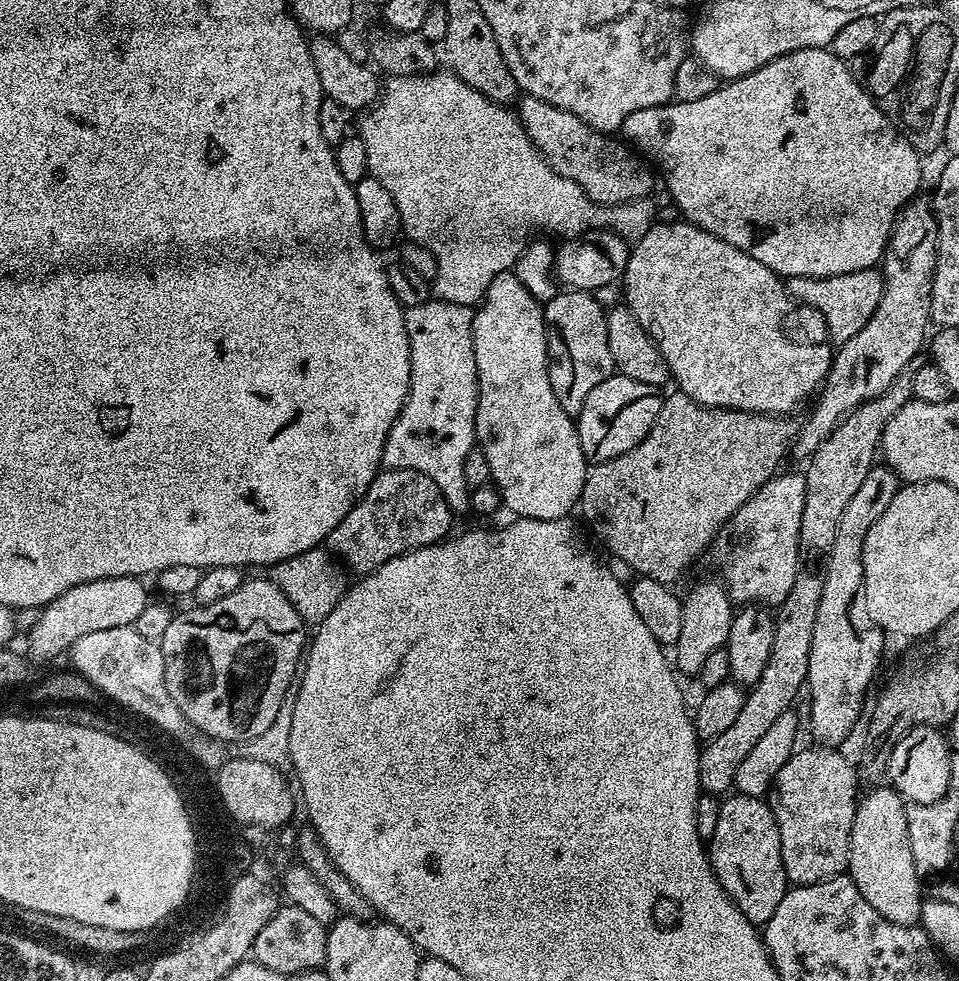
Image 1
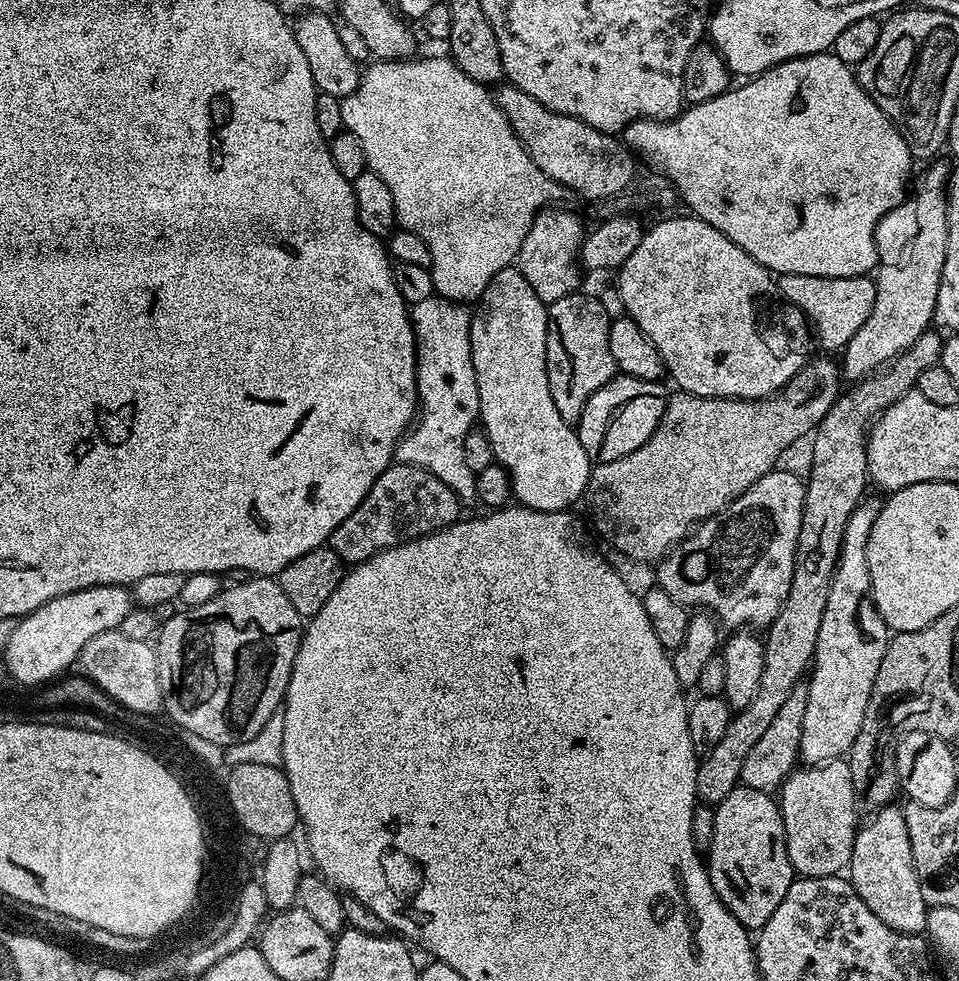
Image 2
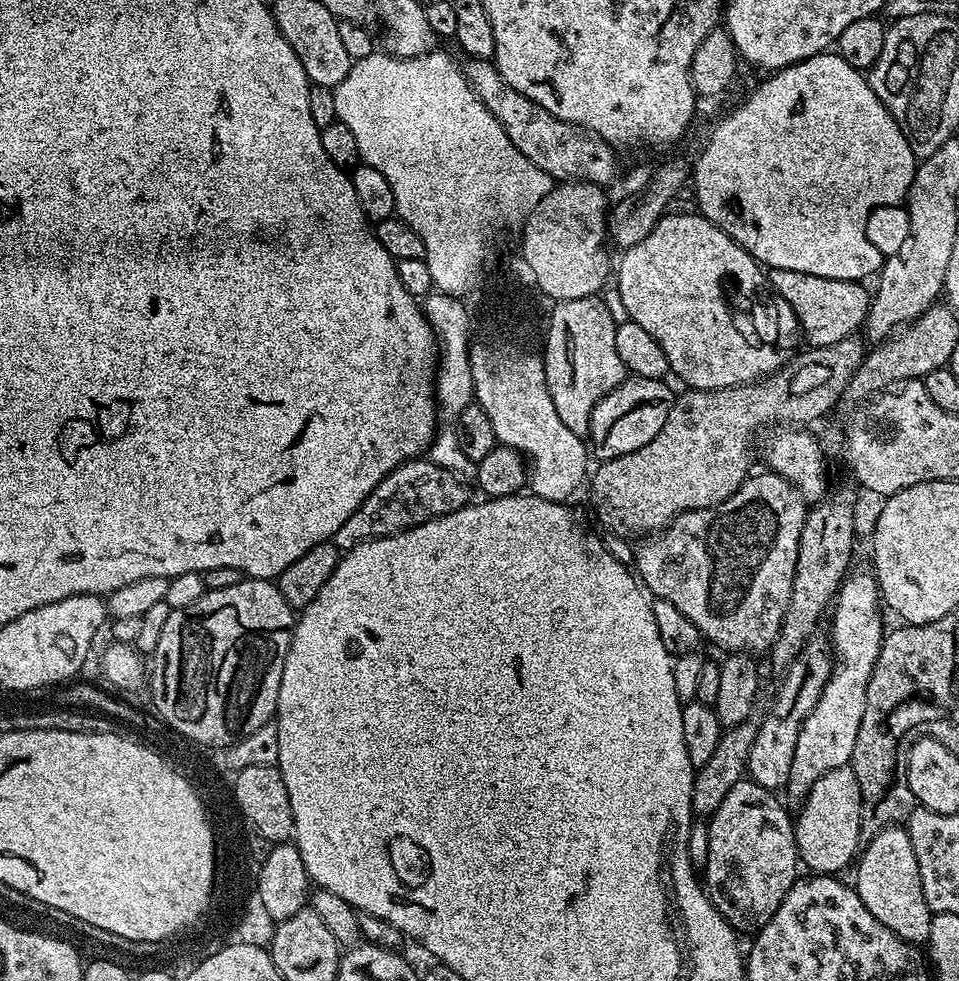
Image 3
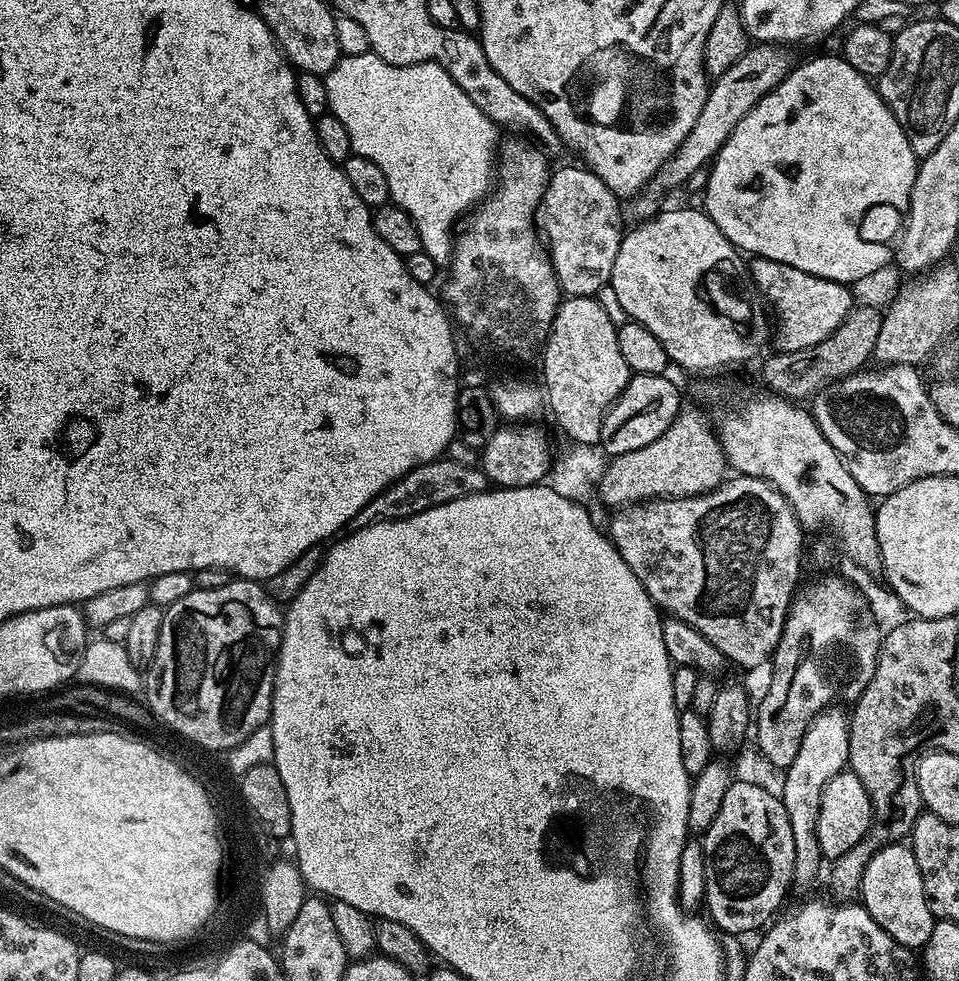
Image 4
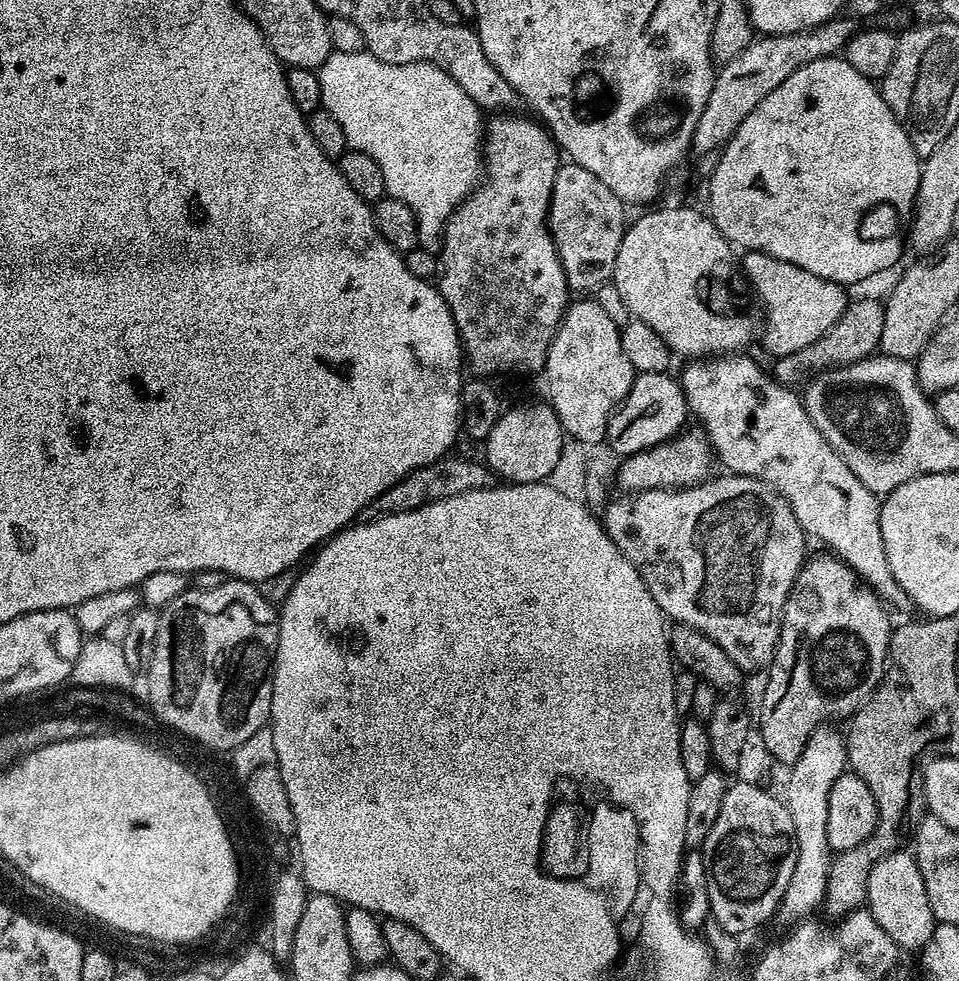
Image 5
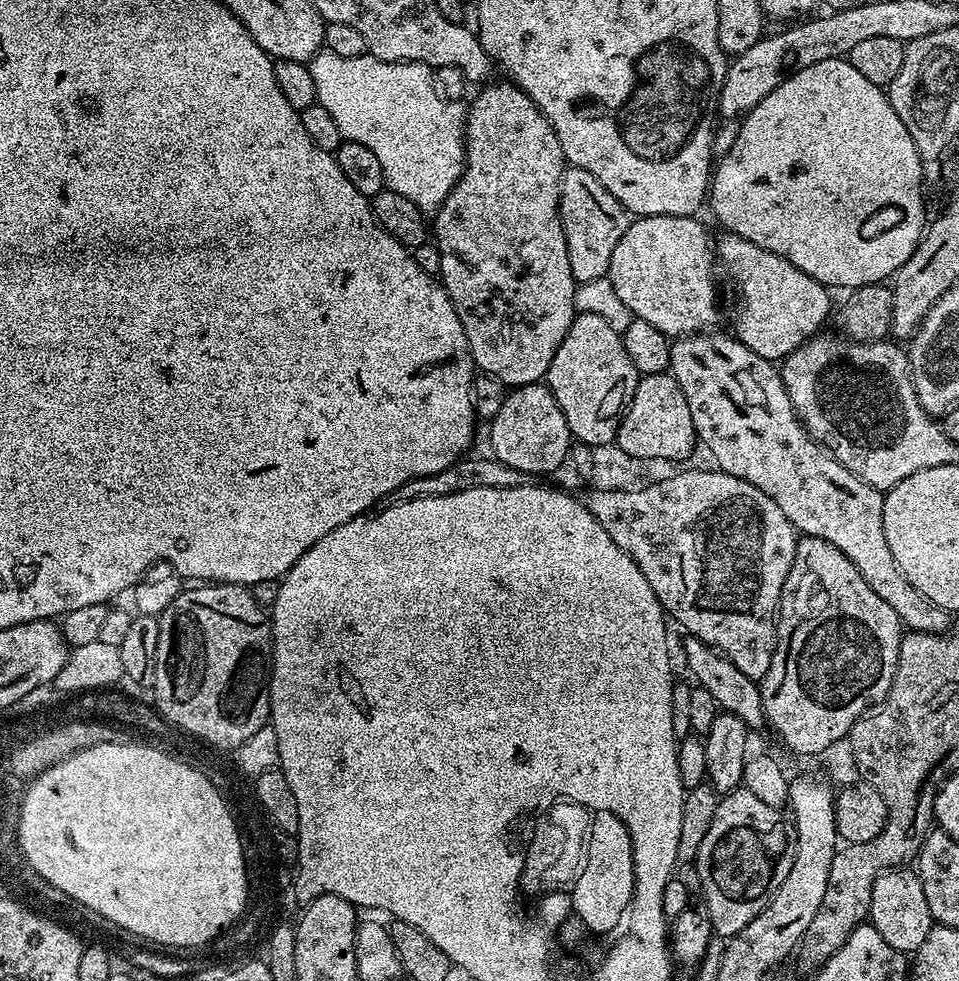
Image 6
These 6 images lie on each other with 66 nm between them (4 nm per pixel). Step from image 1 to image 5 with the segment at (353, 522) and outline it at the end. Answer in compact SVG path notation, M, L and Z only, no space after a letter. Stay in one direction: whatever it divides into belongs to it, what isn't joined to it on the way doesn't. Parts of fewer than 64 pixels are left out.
M449 454L442 460L435 460L430 466L422 466L418 470L406 474L406 478L402 478L394 486L390 486L390 490L386 490L381 496L374 498L374 502L370 502L370 506L363 508L359 519L361 521L377 520L383 516L433 504L439 500L454 498L458 494L490 488L497 483L498 478L492 473L492 469L488 467L487 463L481 462L479 459L477 459L478 461L467 460L464 456L456 455Z

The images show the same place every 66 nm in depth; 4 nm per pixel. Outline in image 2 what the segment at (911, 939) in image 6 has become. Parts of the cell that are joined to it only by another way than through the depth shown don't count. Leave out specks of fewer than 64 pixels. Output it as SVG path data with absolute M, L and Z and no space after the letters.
M889 806L879 808L876 812L871 813L868 825L861 827L854 838L852 847L852 862L850 865L850 879L858 898L886 922L899 932L905 932L911 936L923 933L928 927L928 910L927 902L922 898L922 886L918 886L918 874L914 870L914 858L910 850L910 834L906 830L906 818L899 807Z

